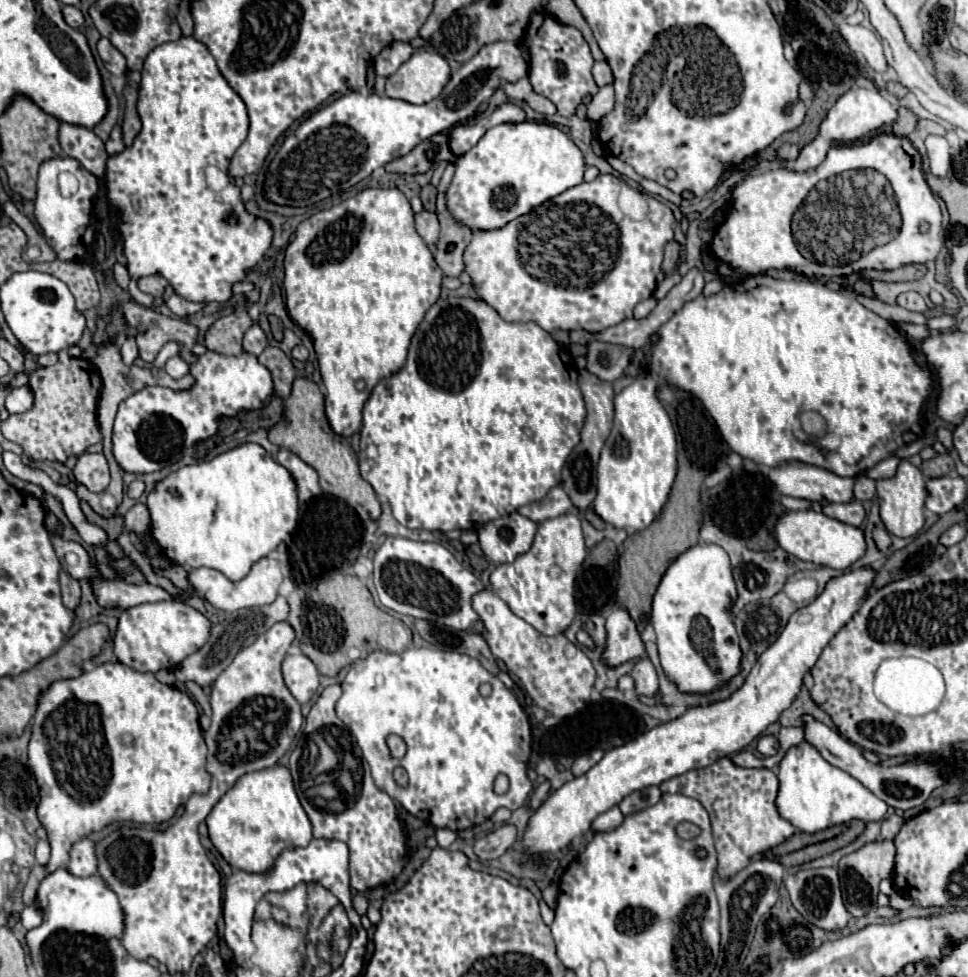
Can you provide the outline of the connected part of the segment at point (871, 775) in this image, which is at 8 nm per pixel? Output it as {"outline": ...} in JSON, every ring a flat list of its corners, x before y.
{"outline":[[802,715,802,723,804,723,804,739,812,747,816,747,818,753,828,763,850,773,854,779,858,779,862,785,866,785,876,797,880,797,884,803,888,803,894,809,906,811,906,809,922,805,930,797,930,793,946,781,944,775,940,773,938,761,920,761,920,763,904,763,904,765,894,765,894,767,882,767,882,765,866,761,856,745,850,745,850,741,846,741,840,733,836,733,828,725,816,721,812,715]]}

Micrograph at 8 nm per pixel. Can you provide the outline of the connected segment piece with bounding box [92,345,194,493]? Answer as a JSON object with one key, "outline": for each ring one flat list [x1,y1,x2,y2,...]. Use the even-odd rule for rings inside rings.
{"outline":[[104,345,100,347,98,351,98,357,92,361,98,371,100,371,100,377,102,377,102,395,100,395,100,403,98,403,98,425,100,425,100,433,104,437,104,455,108,459,108,465,110,465,110,475,114,479,114,491,118,493,120,491,120,479,122,479,122,469,120,465,114,461,112,457,112,423,114,423,114,417,116,417,116,409,120,405,122,399,126,399,128,395,132,395,134,391,146,387,146,385,160,385,160,387,168,387,172,391,186,391,190,387,194,387,194,377,192,375,186,375,182,377,180,381,174,381,164,369,138,369,138,367,128,367,122,363,122,357,120,357,120,351,114,347,114,345]]}

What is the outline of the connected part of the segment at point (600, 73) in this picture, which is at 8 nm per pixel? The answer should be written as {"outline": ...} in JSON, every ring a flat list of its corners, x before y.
{"outline":[[594,63,594,67,592,67,592,77,594,77,594,81,596,81,598,87,610,85,612,79,614,79,608,63]]}

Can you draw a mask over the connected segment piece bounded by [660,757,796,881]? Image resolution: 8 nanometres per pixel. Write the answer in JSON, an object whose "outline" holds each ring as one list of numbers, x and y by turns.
{"outline":[[722,757,708,767,694,769,684,775,662,781,660,789,662,793,682,793,686,797,698,799,702,807,708,811,712,823,712,837,718,853,716,871,722,881,742,871,748,865,748,859,752,859,756,853,764,853,780,845,796,831,788,821,782,821,782,817,778,817,774,805,778,793,778,779,766,767,738,767,732,763,732,759]]}

